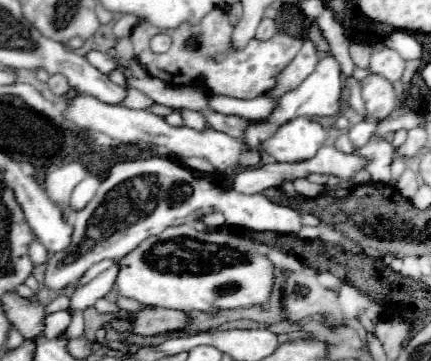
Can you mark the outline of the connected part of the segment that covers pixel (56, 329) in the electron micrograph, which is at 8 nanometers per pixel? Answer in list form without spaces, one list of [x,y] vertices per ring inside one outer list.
[[[59,311],[59,313],[51,313],[45,321],[45,337],[55,337],[57,333],[65,331],[67,325],[71,321],[71,315],[65,313],[65,311]]]

